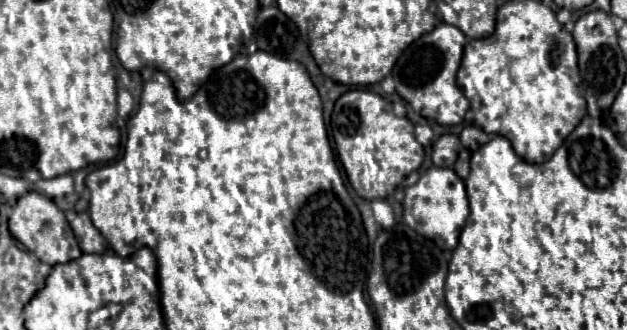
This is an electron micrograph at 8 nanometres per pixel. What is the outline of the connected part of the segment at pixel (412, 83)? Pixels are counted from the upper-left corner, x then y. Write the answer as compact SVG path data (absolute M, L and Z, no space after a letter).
M440 22L432 32L420 36L402 52L402 56L394 64L392 78L396 92L414 108L414 112L444 126L460 124L464 120L470 104L464 98L462 90L456 86L456 72L460 68L464 44L466 36L460 28Z

